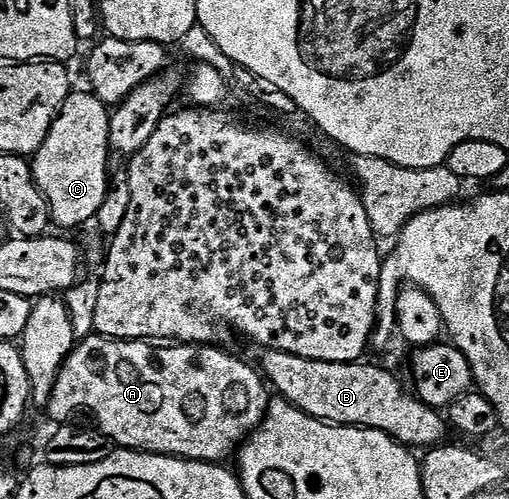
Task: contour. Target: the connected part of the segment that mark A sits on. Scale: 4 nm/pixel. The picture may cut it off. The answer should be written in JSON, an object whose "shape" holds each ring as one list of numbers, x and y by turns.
{"shape":[[94,332,89,337,80,339,69,355,65,357,65,362,62,364,60,372,57,373,47,413,54,418,54,423,65,424,72,419,69,418,72,414,86,410,97,421,94,422,96,429,102,430,118,447,127,450,139,450,146,454,167,454,170,458,187,458,190,462,224,463,229,460,225,458,231,457,232,454,234,457,238,447,248,442,260,430,261,423,264,422,265,416,269,412,271,401,270,387,260,369,256,365,248,366,243,359,236,358,235,355,228,354,225,350,228,349,217,344,199,346,196,344,154,344,149,340,131,342,119,338,102,338,100,334]]}

